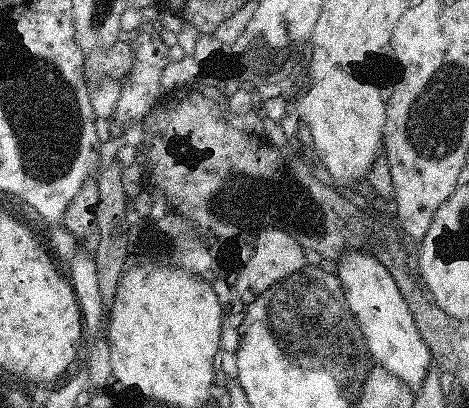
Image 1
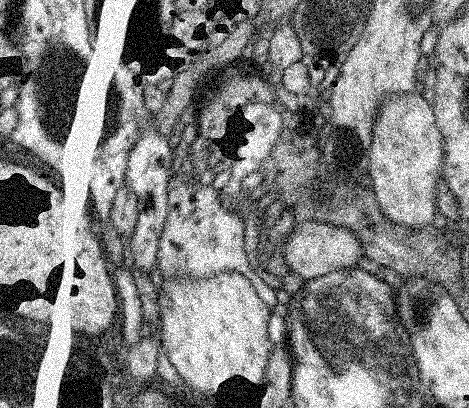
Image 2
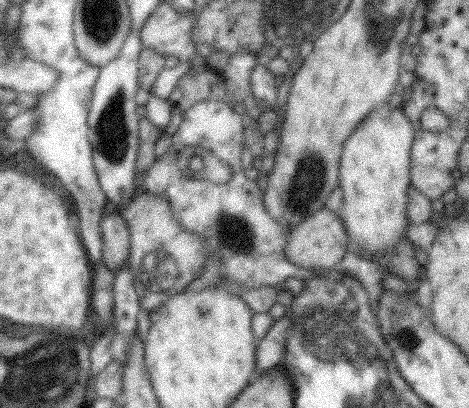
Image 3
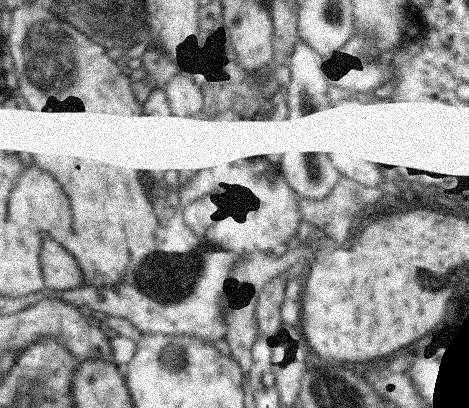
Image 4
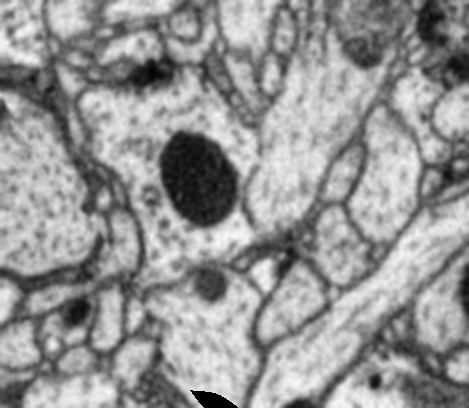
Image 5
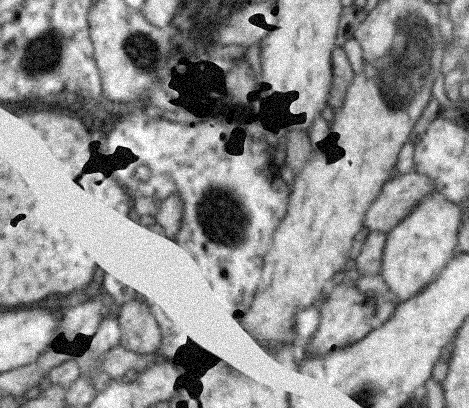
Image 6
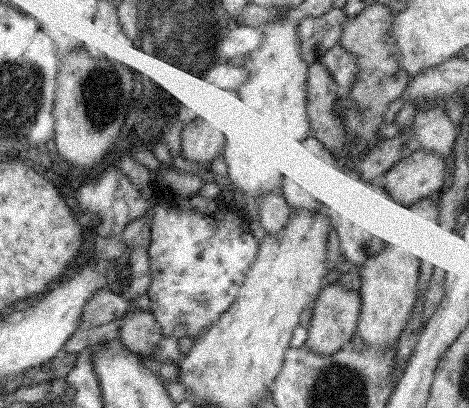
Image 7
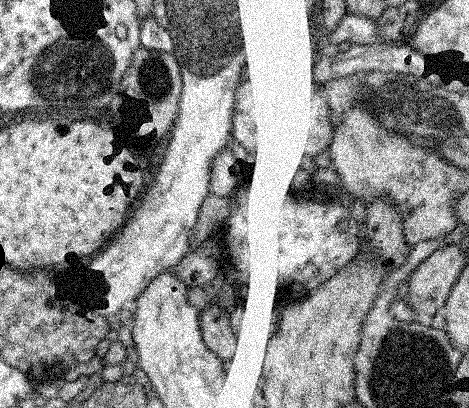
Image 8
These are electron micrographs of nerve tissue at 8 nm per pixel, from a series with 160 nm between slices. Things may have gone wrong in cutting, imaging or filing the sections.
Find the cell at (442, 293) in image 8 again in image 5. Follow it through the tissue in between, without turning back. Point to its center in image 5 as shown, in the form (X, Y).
(302, 295)

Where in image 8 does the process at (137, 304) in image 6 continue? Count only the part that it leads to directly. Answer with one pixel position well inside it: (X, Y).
(216, 331)

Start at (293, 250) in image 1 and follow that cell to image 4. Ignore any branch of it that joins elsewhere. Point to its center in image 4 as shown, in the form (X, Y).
(60, 272)

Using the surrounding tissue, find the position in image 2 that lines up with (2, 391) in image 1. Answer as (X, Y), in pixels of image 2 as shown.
(17, 356)

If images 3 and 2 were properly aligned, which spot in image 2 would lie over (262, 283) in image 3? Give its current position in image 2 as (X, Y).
(281, 281)

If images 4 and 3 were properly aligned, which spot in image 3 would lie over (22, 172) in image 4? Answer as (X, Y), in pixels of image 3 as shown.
(403, 125)

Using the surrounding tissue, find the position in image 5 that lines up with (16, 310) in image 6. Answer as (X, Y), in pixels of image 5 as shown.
(22, 270)

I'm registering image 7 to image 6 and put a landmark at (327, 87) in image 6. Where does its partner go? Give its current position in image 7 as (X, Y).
(295, 95)

